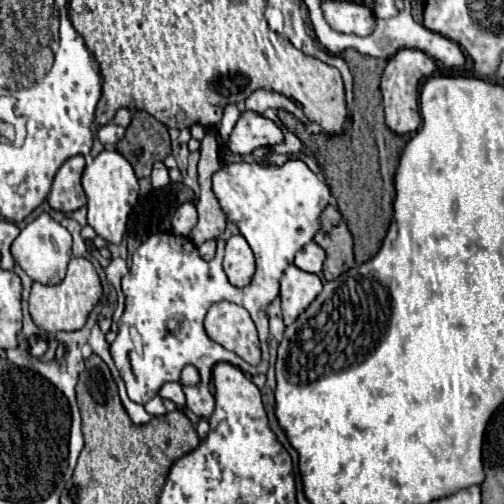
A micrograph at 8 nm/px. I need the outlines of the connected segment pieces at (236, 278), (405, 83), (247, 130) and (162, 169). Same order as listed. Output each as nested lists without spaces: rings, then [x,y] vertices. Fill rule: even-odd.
[[[243,235],[227,239],[223,269],[229,283],[235,287],[247,287],[251,283],[251,277],[255,273],[255,259],[251,247],[247,245],[247,241],[243,241]]]
[[[403,49],[401,53],[405,53],[405,57],[399,57],[399,51],[387,61],[387,67],[383,71],[381,77],[381,93],[383,93],[383,105],[385,105],[385,123],[391,131],[395,133],[413,133],[417,131],[417,127],[421,125],[421,117],[419,117],[419,105],[417,105],[417,87],[419,81],[427,77],[427,63],[423,65],[423,57],[419,57],[417,53],[421,51],[413,51],[413,49]]]
[[[243,111],[235,123],[227,149],[235,155],[251,155],[257,147],[285,143],[281,125],[255,111]]]
[[[157,161],[157,163],[153,165],[151,179],[153,179],[153,187],[155,187],[155,189],[161,189],[161,187],[165,187],[165,185],[169,183],[169,173],[167,173],[167,167],[165,167],[161,161]]]

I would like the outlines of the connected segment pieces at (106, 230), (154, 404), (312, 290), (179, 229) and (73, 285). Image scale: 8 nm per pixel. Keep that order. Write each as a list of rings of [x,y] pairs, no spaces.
[[[117,149],[101,151],[83,171],[83,189],[85,189],[87,201],[89,201],[87,203],[89,225],[107,243],[119,243],[125,233],[129,211],[139,197],[139,183],[137,183],[131,163]]]
[[[153,397],[147,405],[145,405],[145,409],[147,409],[147,413],[151,413],[151,415],[165,415],[165,413],[169,413],[169,411],[173,411],[173,409],[177,409],[177,405],[173,403],[173,401],[169,401],[169,399],[163,399],[163,397]]]
[[[289,265],[281,275],[281,305],[283,305],[283,321],[291,325],[303,309],[321,293],[319,275],[301,271],[295,265]]]
[[[183,203],[173,215],[173,233],[189,237],[191,229],[197,225],[197,209],[193,203]]]
[[[71,257],[65,279],[59,285],[33,283],[29,297],[29,313],[33,323],[43,331],[77,331],[85,325],[89,311],[101,297],[101,281],[93,265],[85,257]]]

